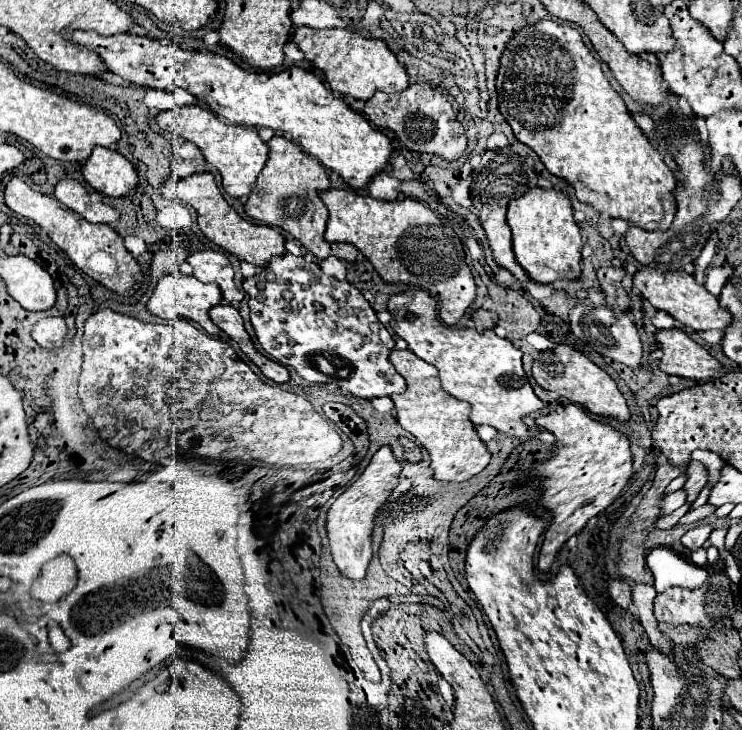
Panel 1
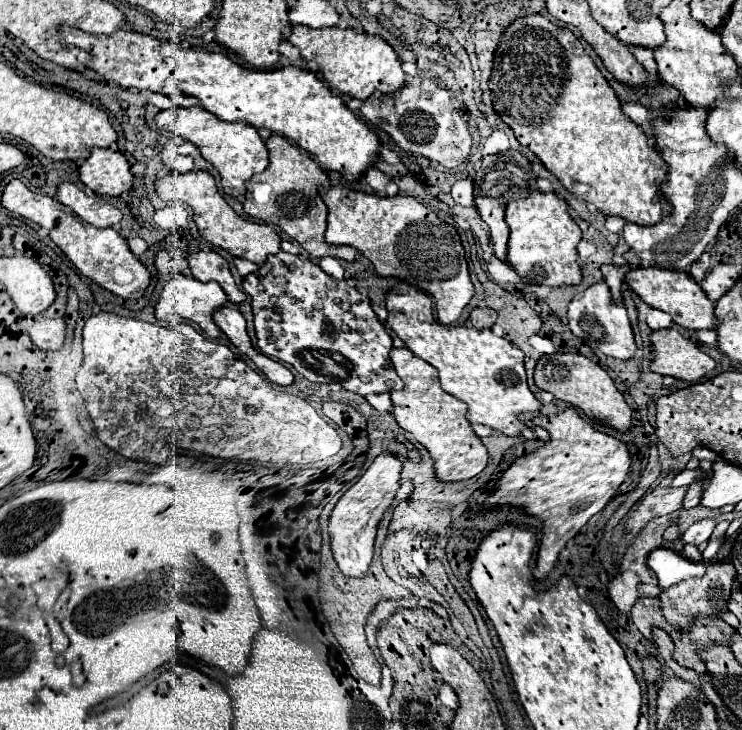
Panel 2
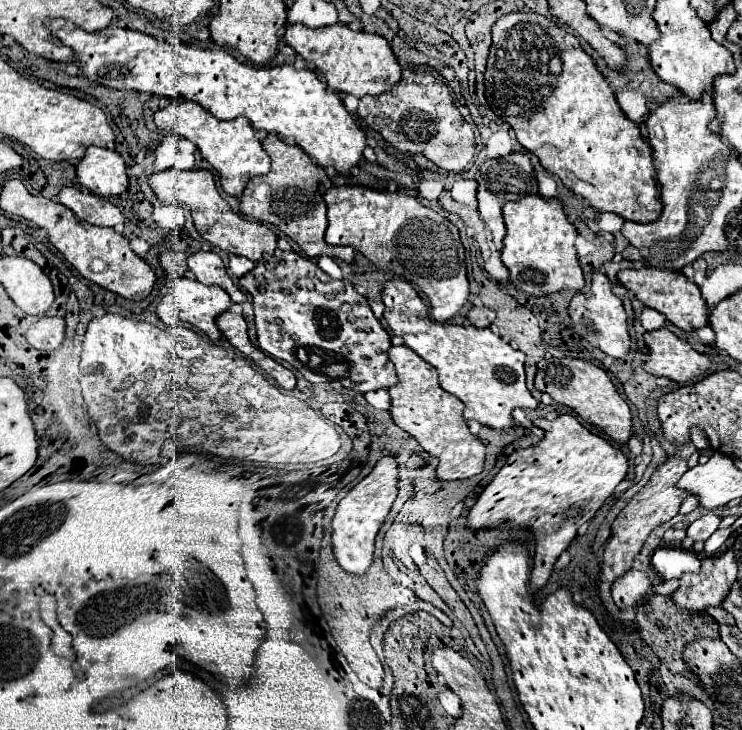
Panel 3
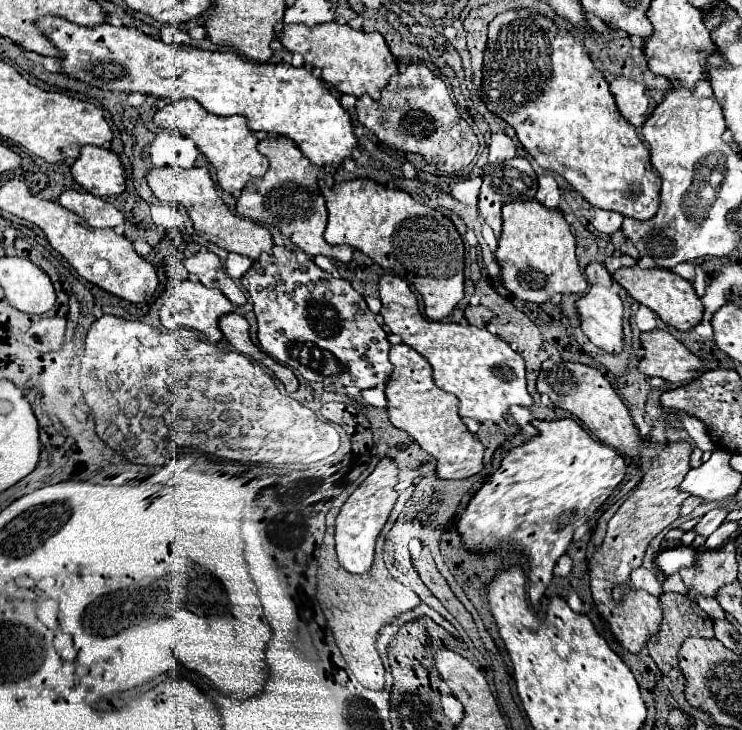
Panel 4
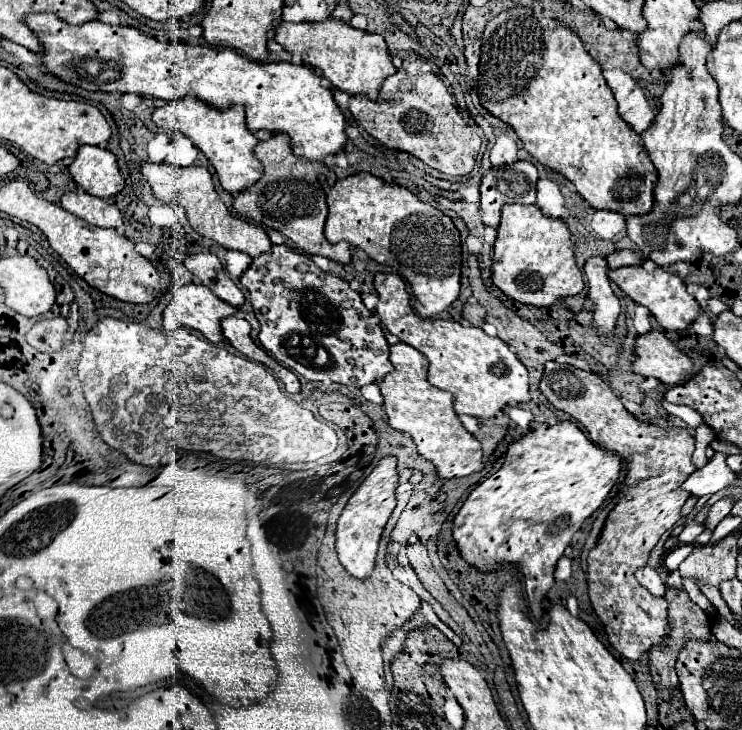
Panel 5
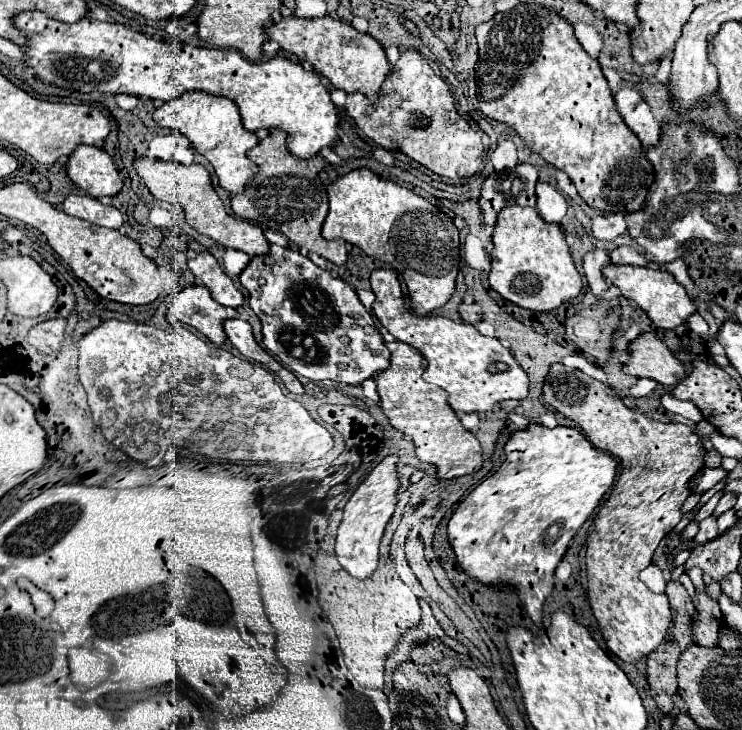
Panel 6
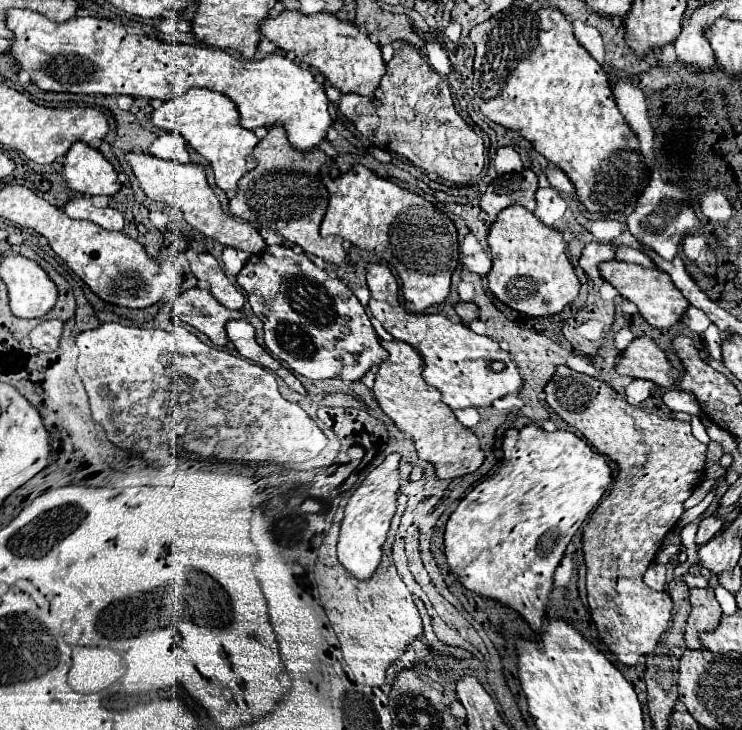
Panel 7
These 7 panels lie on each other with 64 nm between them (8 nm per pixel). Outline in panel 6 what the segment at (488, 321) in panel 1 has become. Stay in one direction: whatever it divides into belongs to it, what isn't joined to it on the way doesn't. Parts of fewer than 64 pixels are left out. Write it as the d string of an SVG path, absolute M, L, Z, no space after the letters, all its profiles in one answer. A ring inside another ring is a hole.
M462 302L460 308L458 308L458 312L460 312L462 320L468 322L468 324L478 324L478 322L482 320L482 308L480 308L480 304L476 304L476 302L472 302L472 304Z

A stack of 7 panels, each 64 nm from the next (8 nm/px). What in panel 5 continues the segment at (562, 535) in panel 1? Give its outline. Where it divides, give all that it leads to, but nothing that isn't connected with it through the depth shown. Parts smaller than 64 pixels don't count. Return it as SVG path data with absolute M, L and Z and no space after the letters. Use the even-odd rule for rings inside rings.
M558 422L554 426L548 424L530 424L532 432L520 438L518 442L510 444L506 452L506 460L502 468L486 478L482 484L478 484L462 508L458 510L452 526L452 536L460 548L462 558L480 568L480 570L492 570L496 564L514 562L522 570L522 582L526 586L528 606L538 620L542 614L540 602L554 584L554 568L556 562L562 558L566 546L570 544L574 532L582 526L582 522L594 514L602 502L608 498L612 486L620 478L622 460L618 454L608 452L594 444L574 422Z

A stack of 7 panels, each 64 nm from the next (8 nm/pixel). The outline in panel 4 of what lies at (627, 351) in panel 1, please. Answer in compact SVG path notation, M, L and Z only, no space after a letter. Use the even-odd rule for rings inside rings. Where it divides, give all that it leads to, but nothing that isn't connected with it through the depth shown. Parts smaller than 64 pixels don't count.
M592 262L586 266L588 276L588 292L576 300L576 312L582 322L582 332L588 340L610 354L620 354L624 350L624 332L622 332L622 300L618 294L610 292L612 276L600 262Z

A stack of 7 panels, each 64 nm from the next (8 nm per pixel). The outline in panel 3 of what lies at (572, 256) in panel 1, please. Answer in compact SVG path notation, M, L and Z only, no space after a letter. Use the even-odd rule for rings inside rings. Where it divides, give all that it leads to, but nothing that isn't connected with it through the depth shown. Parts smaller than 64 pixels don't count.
M530 194L518 202L506 202L504 208L504 222L506 222L506 238L504 238L504 250L502 250L502 262L510 270L510 280L514 282L516 288L524 290L526 294L532 296L542 296L550 292L558 292L564 288L570 290L582 290L584 286L584 274L578 264L574 240L578 238L576 226L566 218L564 206L558 198L544 198L540 194Z

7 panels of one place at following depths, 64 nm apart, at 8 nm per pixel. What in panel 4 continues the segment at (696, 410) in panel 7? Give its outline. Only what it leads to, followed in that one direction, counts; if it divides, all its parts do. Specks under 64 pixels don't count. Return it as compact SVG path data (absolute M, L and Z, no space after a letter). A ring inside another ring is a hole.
M680 412L680 416L682 416L684 430L690 434L692 442L696 444L696 448L700 448L700 450L704 450L704 452L706 452L706 450L712 452L716 446L714 446L714 442L712 442L710 436L708 436L706 426L704 426L698 418L694 418L694 416L686 416L686 414L682 414L682 412Z

